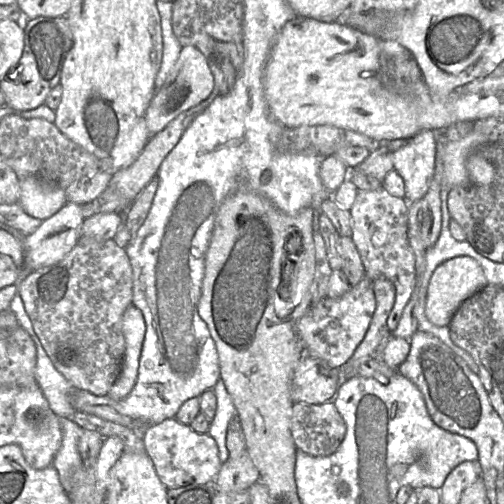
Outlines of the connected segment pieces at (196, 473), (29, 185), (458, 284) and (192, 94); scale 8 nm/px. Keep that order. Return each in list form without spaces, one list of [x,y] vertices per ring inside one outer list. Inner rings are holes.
[[[169,418],[146,427],[141,437],[159,479],[167,488],[215,481],[222,462],[216,442],[207,432],[198,434],[189,425],[180,423],[176,418]]]
[[[36,176],[20,180],[18,204],[30,216],[46,220],[67,203],[65,190]]]
[[[459,256],[440,264],[434,271],[428,286],[426,316],[436,326],[449,326],[461,304],[483,289],[487,279],[480,264],[469,256]]]
[[[195,46],[182,48],[177,62],[164,84],[157,88],[146,111],[146,122],[151,137],[162,131],[181,112],[199,104],[208,97],[214,78],[202,52]]]

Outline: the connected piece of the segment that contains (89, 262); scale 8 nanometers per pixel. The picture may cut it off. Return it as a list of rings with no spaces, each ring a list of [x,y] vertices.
[[[82,237],[58,263],[26,272],[17,283],[33,329],[53,366],[72,385],[95,395],[106,395],[119,376],[126,348],[122,317],[133,298],[133,273],[125,248],[116,241]]]

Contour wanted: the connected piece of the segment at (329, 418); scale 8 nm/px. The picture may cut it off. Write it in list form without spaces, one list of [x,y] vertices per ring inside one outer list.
[[[332,401],[292,405],[290,432],[296,449],[311,456],[334,453],[346,434],[346,424]]]

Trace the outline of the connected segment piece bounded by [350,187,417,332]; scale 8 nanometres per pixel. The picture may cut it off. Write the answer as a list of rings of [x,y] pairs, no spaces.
[[[384,187],[375,191],[358,191],[350,209],[352,240],[360,254],[366,276],[372,281],[386,277],[395,286],[395,302],[387,318],[387,327],[393,332],[416,288],[415,256],[409,244],[409,202],[391,195]]]

